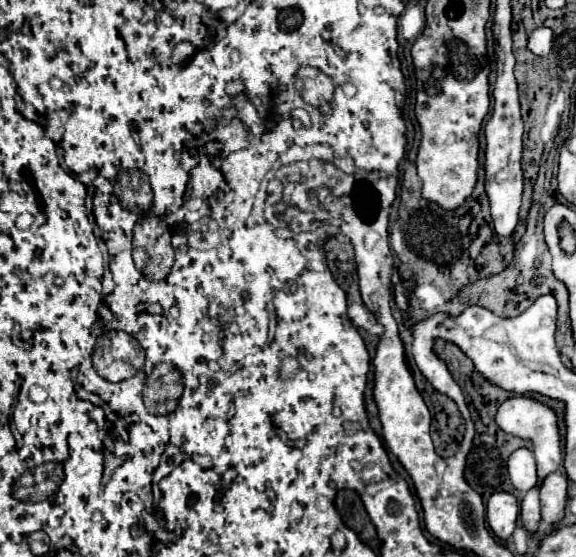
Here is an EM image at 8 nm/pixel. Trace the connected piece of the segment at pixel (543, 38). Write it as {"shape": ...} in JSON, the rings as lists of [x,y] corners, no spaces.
{"shape":[[[547,27],[537,28],[529,35],[528,49],[535,55],[544,56],[551,52],[553,40],[554,35],[552,29]]]}

